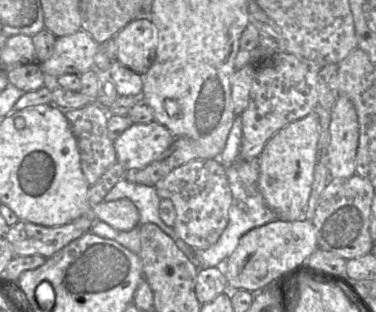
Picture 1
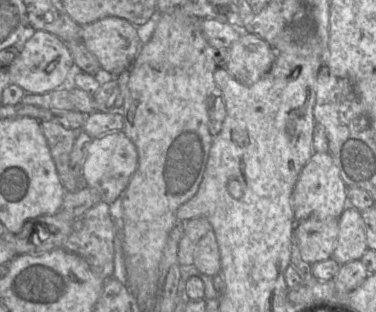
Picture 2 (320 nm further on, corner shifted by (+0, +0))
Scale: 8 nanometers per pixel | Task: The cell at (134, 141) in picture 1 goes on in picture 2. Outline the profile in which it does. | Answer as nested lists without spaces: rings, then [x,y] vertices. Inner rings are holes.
[[[112,131],[89,144],[87,156],[82,169],[83,186],[99,191],[101,201],[111,205],[122,194],[137,169],[138,152],[134,143],[120,131]]]

